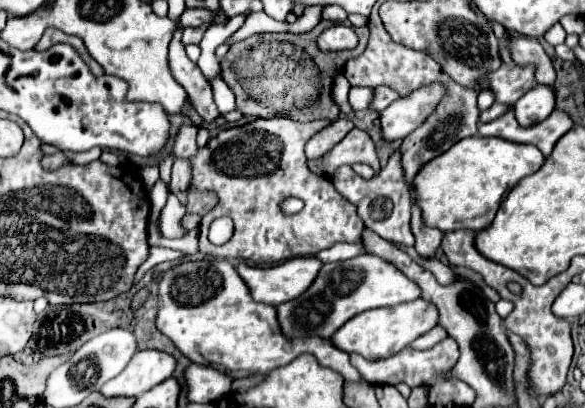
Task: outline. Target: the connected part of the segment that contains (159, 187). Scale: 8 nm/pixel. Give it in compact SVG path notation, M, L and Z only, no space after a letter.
M157 181L149 195L149 203L151 203L149 221L157 225L157 229L159 229L159 215L161 215L161 209L165 207L165 201L167 201L167 187L163 187L163 181Z

